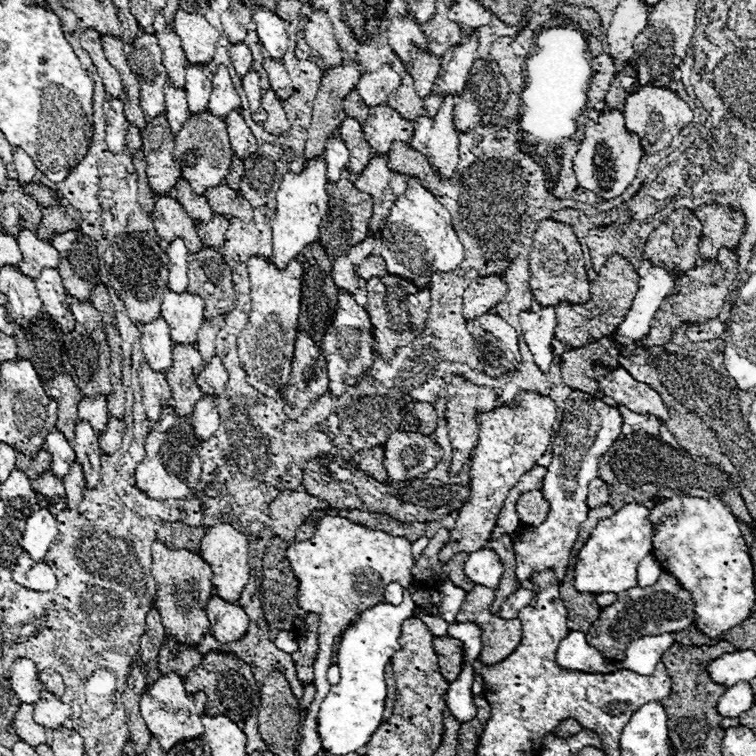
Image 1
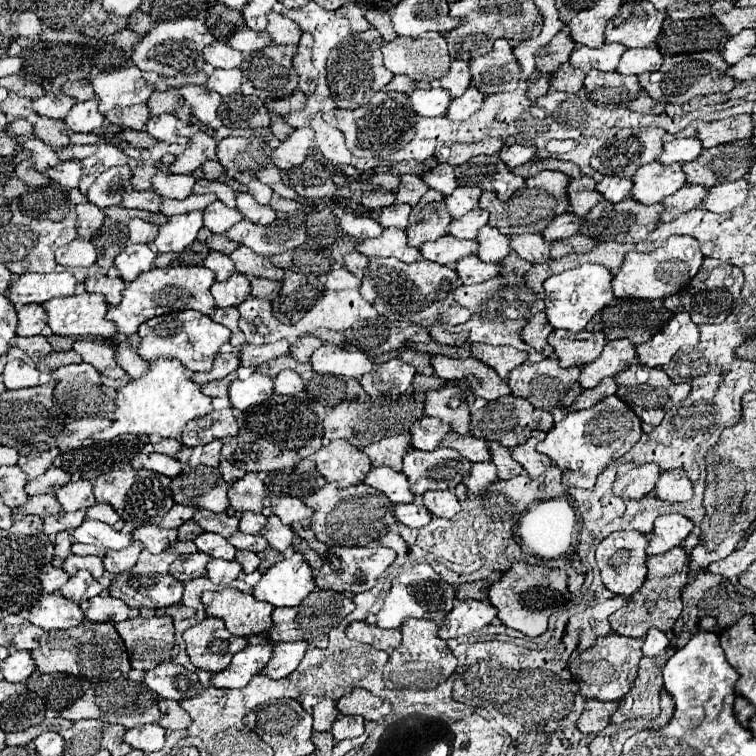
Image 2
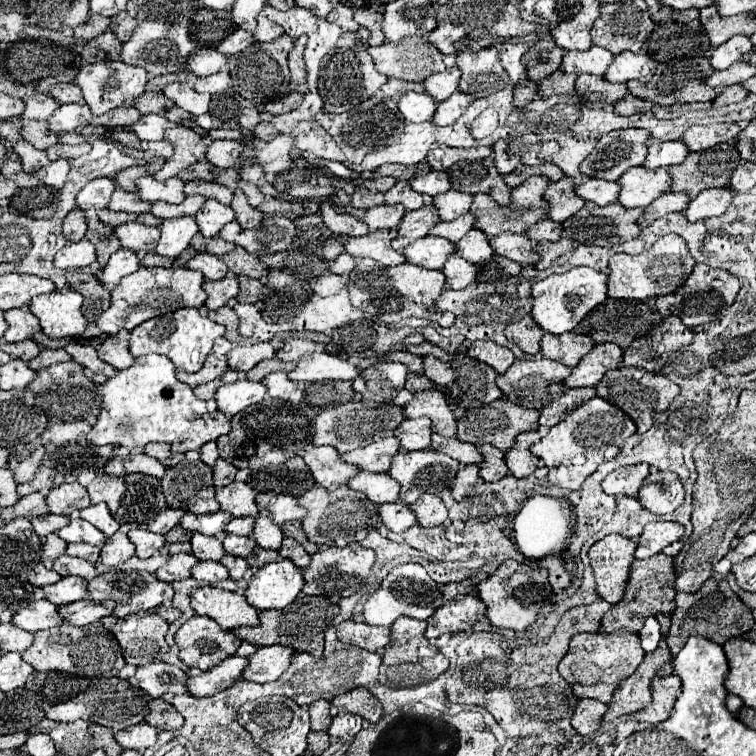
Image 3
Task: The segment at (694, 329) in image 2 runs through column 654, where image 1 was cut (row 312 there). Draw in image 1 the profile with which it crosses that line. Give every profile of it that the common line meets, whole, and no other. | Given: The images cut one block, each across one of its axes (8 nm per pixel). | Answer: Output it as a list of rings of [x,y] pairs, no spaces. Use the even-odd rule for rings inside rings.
[[[338,290],[338,304],[334,312],[334,322],[322,336],[322,348],[326,352],[326,364],[328,364],[328,380],[330,380],[330,392],[334,396],[340,396],[344,388],[356,382],[356,376],[360,376],[366,368],[372,366],[372,350],[374,350],[374,336],[372,336],[372,324],[368,312],[356,304],[352,294]]]

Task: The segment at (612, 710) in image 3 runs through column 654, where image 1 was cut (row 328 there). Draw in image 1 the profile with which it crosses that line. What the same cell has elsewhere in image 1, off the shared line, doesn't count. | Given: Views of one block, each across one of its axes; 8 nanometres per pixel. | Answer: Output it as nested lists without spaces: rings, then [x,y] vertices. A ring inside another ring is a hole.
[[[722,248],[714,260],[704,260],[700,266],[694,266],[688,270],[680,280],[674,284],[670,296],[662,302],[662,308],[658,308],[654,320],[650,322],[650,332],[642,338],[642,346],[662,346],[670,340],[670,334],[674,328],[678,328],[684,322],[702,322],[716,318],[722,304],[726,302],[726,296],[730,292],[730,286],[734,284],[738,274],[738,256],[730,252],[728,248]]]

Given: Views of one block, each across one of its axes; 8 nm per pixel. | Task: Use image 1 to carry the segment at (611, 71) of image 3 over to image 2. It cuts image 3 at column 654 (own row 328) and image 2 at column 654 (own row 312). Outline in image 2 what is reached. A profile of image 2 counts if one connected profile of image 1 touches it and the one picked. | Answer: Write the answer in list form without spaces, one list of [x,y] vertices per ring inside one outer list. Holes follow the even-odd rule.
[[[630,48],[622,54],[616,72],[620,74],[644,74],[654,72],[660,68],[664,56],[658,52],[658,48]]]

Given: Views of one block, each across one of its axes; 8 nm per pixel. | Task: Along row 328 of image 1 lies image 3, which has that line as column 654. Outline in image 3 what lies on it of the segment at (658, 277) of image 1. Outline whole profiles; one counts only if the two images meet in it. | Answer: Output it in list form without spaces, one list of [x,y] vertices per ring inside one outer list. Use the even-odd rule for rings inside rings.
[[[654,616],[646,618],[642,630],[638,632],[638,638],[640,638],[640,644],[642,644],[644,652],[656,650],[656,646],[658,646],[658,642],[660,642],[662,636],[660,636],[660,626],[658,626],[658,622],[656,622]]]

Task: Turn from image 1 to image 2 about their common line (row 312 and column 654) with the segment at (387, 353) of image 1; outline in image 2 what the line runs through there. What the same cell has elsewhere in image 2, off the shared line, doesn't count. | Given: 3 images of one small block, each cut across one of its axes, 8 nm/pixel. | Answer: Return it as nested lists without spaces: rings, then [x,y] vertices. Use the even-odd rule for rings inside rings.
[[[632,364],[626,370],[622,370],[620,374],[614,376],[618,390],[616,396],[622,398],[622,402],[628,404],[630,410],[634,410],[634,414],[640,418],[642,422],[642,430],[644,432],[652,432],[664,418],[664,414],[678,402],[682,402],[688,394],[690,394],[690,386],[688,384],[674,384],[668,374],[662,368],[646,368],[642,364]]]

